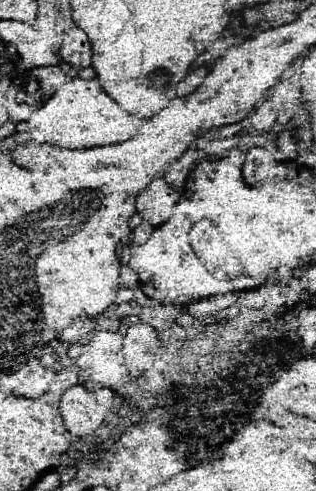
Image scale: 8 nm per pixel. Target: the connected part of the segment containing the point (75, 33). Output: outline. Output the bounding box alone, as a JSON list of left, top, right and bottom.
[61,28,93,68]

